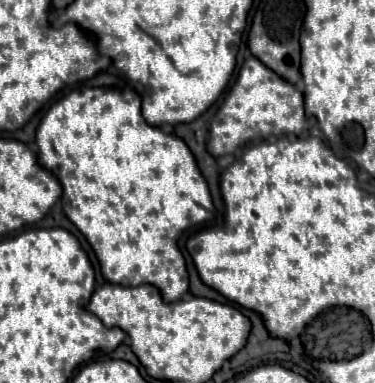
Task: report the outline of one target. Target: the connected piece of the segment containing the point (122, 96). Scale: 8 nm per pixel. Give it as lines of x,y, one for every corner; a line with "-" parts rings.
82,87
78,91
72,91
70,95
66,95
64,99
60,99
58,103
54,103
50,107
50,111
46,113
46,117
42,119
38,131
36,131
36,145
38,145
38,161
42,167
46,167
48,171
52,171
60,183
62,183
62,207
66,217
82,231
82,235
88,239
88,243
92,245
98,261
102,263
102,275
118,285
142,285
142,283
150,283
156,285
164,297
164,301
178,301
184,293
188,293
188,269
186,269
186,257
182,255
178,241
184,235
184,229
202,225
206,221
210,221
214,217
214,203
212,203
212,195
208,189
206,179
202,177
198,163
192,155
192,151
188,149
188,145
176,137
176,135
166,135
160,127
152,127
146,123
146,119
142,117
140,111
140,95
136,93
136,89
132,87
124,87
124,89
108,89
108,87

